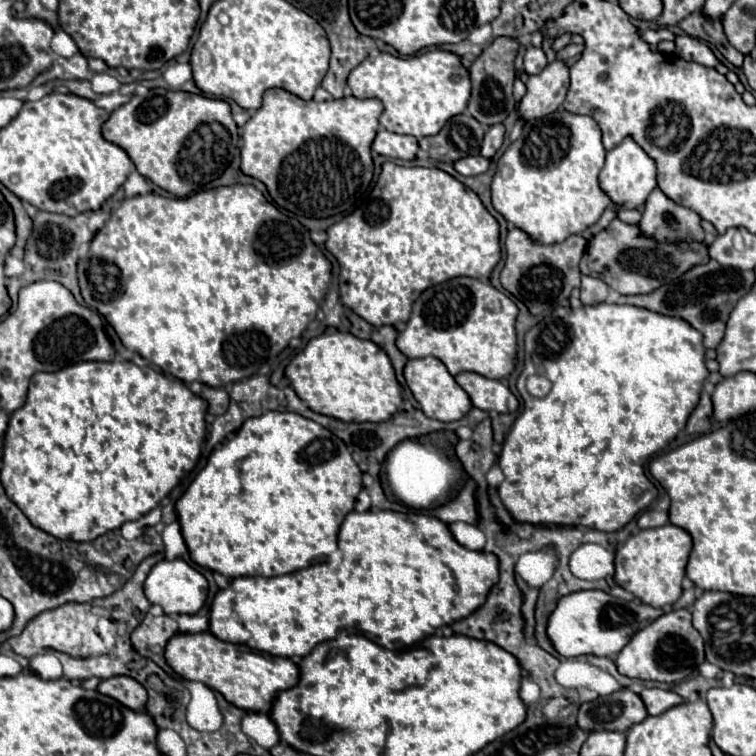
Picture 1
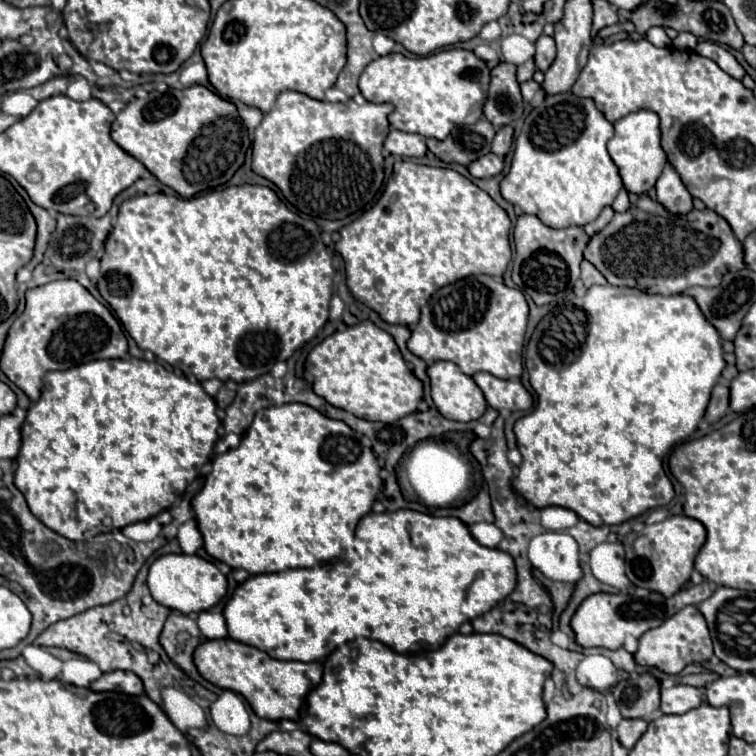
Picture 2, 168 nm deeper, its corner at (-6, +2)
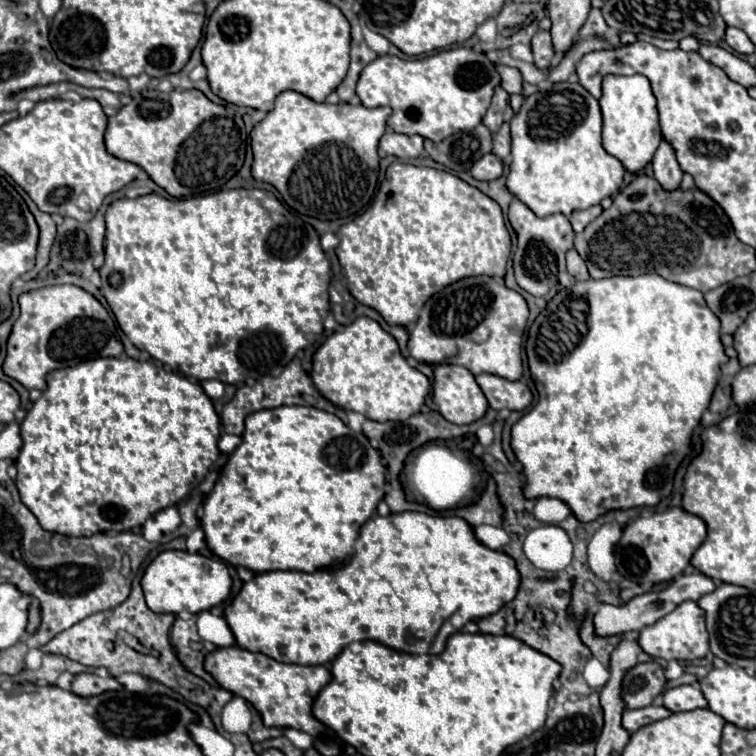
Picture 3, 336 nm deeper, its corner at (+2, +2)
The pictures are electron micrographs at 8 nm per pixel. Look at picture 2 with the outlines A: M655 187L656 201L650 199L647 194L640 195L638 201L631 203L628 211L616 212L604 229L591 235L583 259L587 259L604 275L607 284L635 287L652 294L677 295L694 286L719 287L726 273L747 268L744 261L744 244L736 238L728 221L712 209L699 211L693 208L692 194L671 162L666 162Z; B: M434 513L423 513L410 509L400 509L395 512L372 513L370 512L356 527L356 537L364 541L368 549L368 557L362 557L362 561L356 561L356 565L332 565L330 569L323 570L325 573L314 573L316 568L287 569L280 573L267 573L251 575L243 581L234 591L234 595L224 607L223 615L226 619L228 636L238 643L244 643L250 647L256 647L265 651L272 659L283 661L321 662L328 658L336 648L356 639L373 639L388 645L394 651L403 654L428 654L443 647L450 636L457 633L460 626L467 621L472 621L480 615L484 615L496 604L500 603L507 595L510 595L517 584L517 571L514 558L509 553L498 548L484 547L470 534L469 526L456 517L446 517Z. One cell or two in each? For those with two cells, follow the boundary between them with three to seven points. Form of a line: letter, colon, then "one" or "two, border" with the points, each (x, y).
A: two, border (657, 199), (666, 209), (673, 213), (685, 214), (693, 208)
B: one

